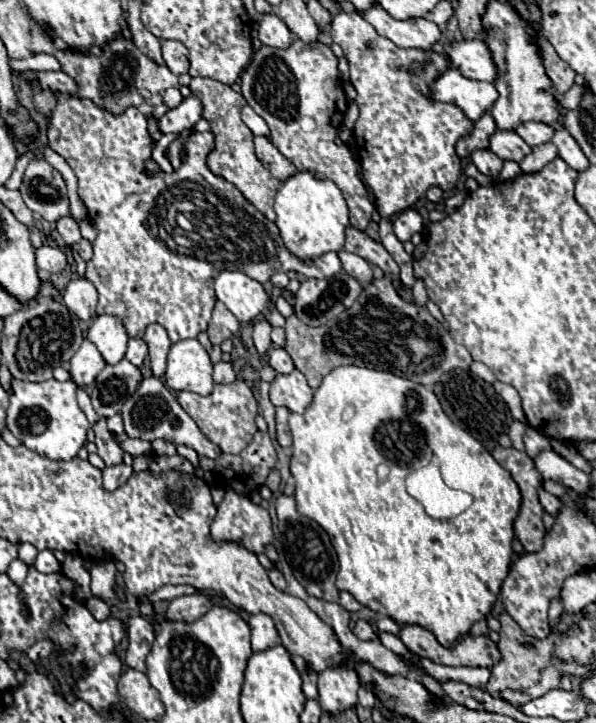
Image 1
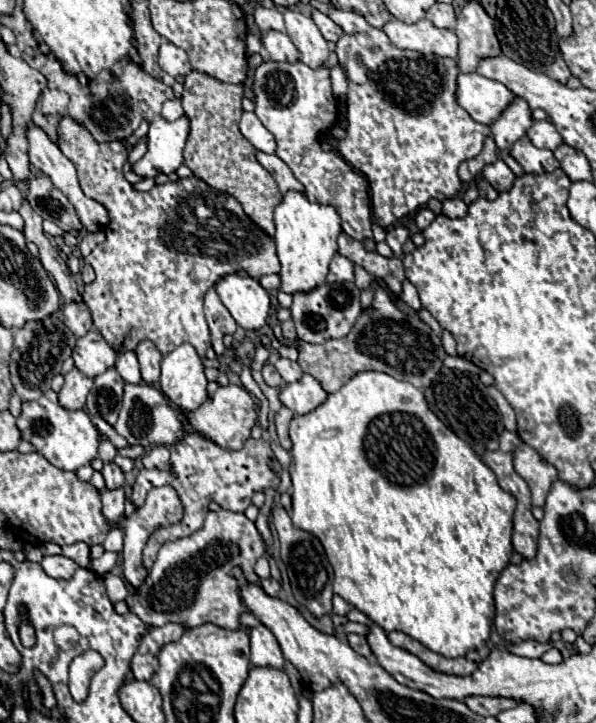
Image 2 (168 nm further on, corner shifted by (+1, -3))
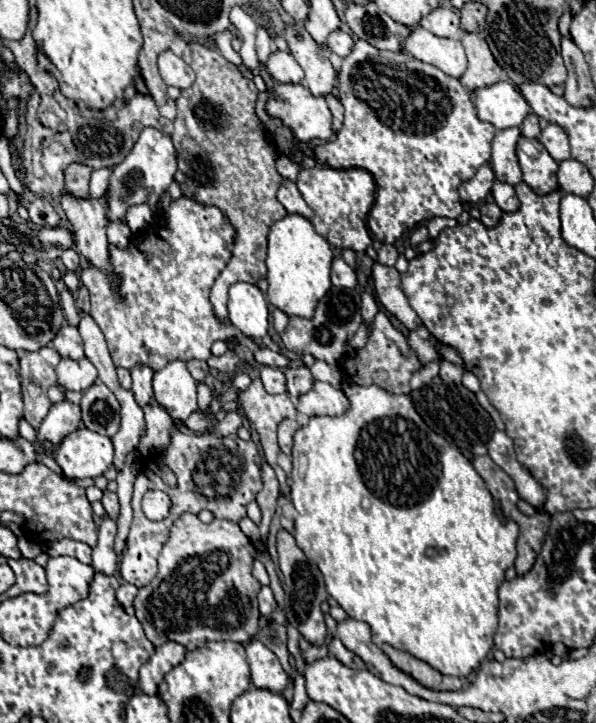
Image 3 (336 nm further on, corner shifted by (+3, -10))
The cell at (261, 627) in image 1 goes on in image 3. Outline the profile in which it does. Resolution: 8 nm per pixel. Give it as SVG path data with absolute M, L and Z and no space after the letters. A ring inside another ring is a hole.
M252 640L246 644L246 656L252 670L254 686L268 688L272 692L284 690L288 682L288 674L284 672L284 668L280 666L280 660L270 648L266 648L260 640Z

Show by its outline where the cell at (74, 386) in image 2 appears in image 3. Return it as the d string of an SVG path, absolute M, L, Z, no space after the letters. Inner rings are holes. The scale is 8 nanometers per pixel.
M62 400L52 404L48 416L38 428L38 434L40 438L58 444L66 434L74 432L80 426L80 422L80 406L70 400Z

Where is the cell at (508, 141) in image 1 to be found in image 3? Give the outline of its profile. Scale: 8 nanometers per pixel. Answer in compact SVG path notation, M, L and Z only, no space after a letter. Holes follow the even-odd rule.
M522 136L518 140L516 156L520 160L524 182L536 194L546 194L558 186L558 180L556 180L558 164L536 138Z

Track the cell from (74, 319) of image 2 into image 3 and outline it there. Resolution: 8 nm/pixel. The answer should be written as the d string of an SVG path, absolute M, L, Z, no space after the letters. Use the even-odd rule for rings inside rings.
M64 324L64 326L60 328L60 332L56 334L56 338L52 340L52 344L54 344L54 348L56 348L62 356L66 356L66 358L78 360L78 358L84 356L80 332L78 332L78 328L72 326L72 324Z

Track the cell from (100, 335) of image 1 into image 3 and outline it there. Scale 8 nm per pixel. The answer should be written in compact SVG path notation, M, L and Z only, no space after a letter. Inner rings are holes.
M62 358L60 364L56 366L56 374L58 374L58 384L74 392L84 392L98 378L98 372L88 358L80 358L80 360Z

